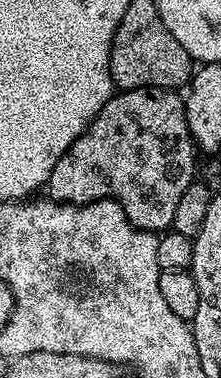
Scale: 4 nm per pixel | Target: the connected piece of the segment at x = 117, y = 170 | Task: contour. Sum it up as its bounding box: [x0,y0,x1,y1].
[48,86,196,232]

